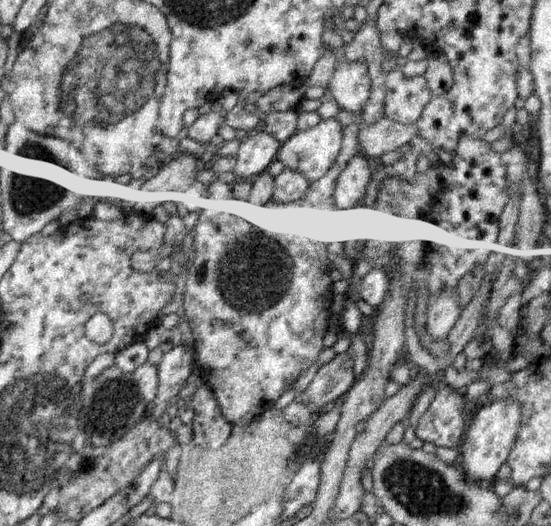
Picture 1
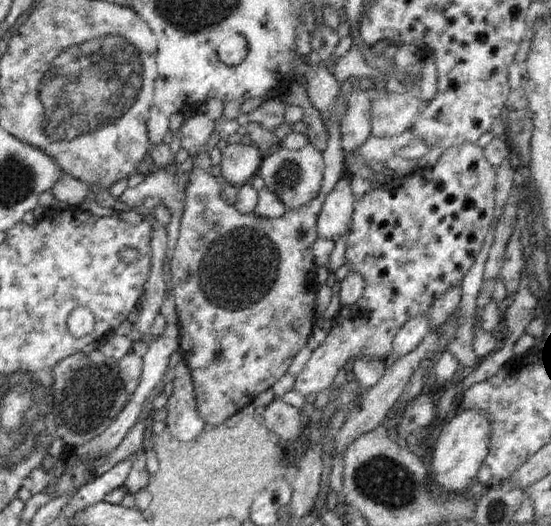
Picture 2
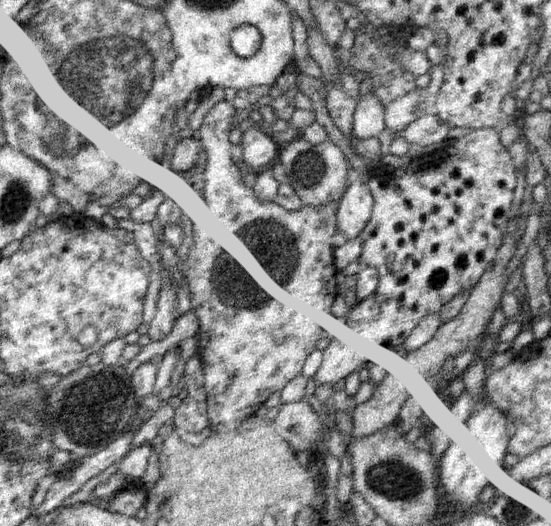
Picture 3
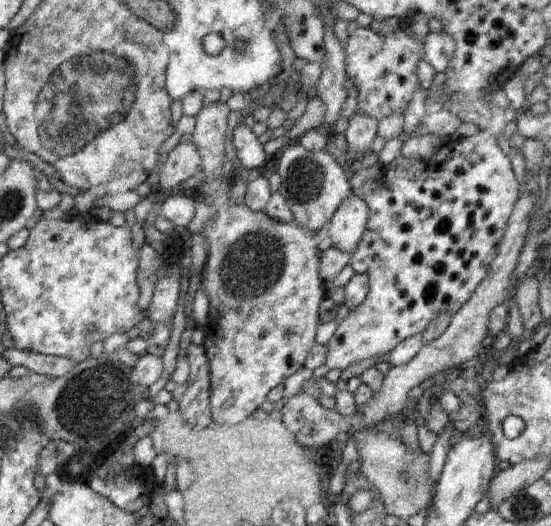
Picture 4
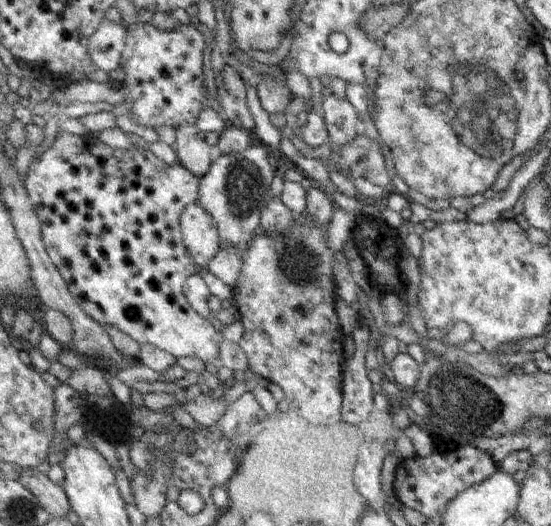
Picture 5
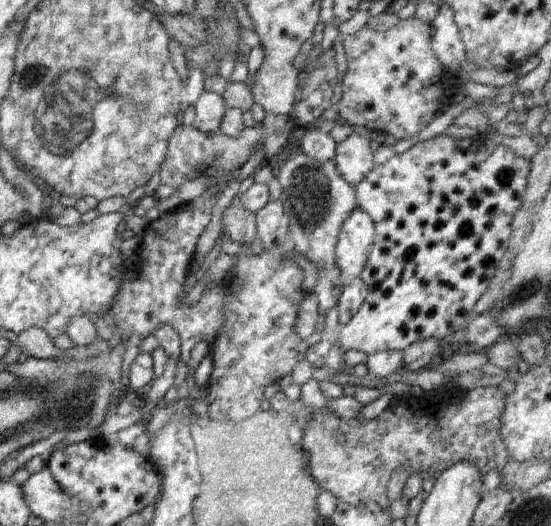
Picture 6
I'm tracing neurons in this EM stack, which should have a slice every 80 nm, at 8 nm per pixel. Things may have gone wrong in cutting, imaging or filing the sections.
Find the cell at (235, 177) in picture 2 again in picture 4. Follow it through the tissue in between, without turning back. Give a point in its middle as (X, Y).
(251, 154)

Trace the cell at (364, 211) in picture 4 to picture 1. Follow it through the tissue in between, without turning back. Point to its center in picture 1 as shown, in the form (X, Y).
(356, 176)

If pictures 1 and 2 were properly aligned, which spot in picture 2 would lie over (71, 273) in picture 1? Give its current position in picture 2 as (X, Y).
(57, 262)

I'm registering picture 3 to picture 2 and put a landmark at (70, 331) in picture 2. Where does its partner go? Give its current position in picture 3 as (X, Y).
(79, 343)

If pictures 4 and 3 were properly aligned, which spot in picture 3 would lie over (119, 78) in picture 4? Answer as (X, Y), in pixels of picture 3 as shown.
(126, 70)

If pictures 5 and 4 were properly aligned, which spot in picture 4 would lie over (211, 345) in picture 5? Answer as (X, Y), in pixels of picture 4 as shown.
(339, 345)

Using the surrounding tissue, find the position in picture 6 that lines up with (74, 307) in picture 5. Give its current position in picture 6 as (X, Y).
(476, 307)

